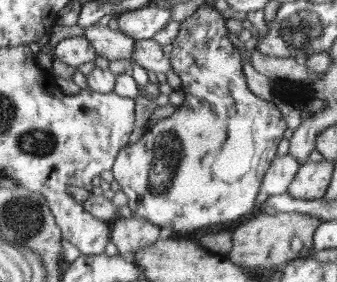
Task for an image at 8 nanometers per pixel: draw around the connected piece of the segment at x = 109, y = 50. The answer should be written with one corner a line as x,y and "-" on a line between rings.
92,25
84,27
84,36
90,41
96,55
106,57
109,61
116,59
126,59
132,62
134,55
134,43
136,40
118,29
110,29
110,27
100,27
100,25

